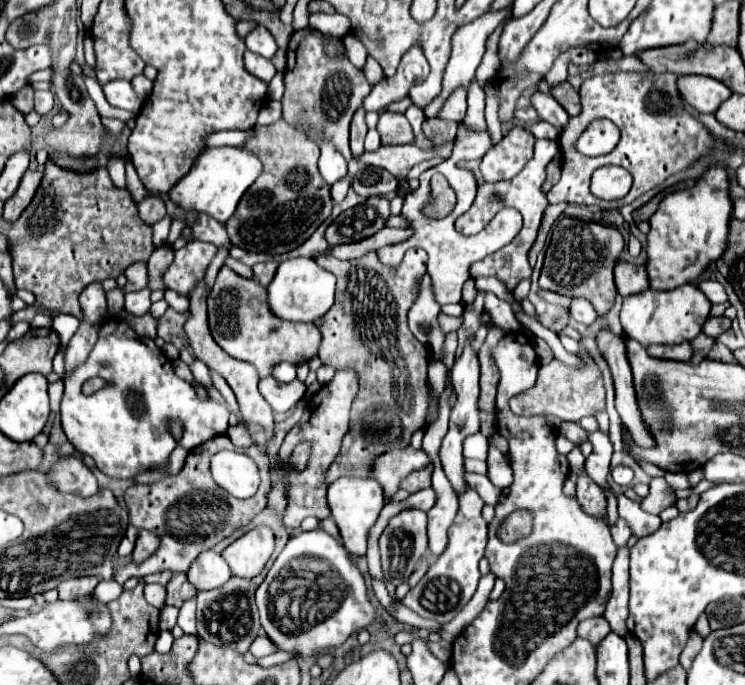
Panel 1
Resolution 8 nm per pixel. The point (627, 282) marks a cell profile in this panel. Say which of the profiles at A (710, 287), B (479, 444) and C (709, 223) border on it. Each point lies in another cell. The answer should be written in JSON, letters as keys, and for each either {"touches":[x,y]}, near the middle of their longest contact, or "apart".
{"A":"apart","B":"apart","C":{"touches":[647,276]}}

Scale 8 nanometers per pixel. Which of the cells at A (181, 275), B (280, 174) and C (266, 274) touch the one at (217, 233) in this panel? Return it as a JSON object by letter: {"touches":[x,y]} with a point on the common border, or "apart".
{"A":{"touches":[206,242]},"B":{"touches":[228,235]},"C":"apart"}

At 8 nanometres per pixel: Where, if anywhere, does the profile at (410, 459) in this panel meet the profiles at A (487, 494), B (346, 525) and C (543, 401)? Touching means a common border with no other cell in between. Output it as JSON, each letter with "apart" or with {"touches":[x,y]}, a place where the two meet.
{"A":"apart","B":{"touches":[378,484]},"C":"apart"}

